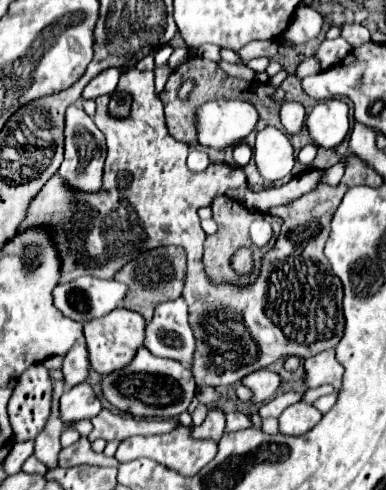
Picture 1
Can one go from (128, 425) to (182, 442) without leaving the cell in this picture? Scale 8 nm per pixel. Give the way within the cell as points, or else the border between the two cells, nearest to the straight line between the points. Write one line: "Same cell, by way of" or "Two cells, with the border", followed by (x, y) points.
Two cells, with the border (121, 441), (137, 435), (169, 434), (179, 423)

